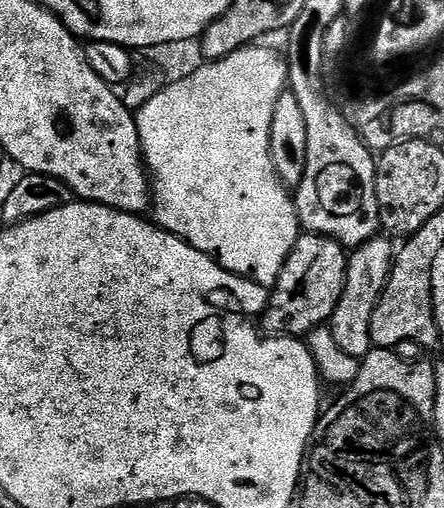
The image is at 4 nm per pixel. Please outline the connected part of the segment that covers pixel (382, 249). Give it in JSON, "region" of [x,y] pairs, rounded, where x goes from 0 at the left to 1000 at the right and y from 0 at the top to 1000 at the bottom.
{"region":[[[849,461],[811,486],[791,490],[770,587],[761,587],[761,602],[743,632],[752,673],[761,673],[761,689],[782,701],[818,705],[842,683],[833,665],[833,630],[883,528],[887,482],[881,478],[885,474],[872,463]]]}

